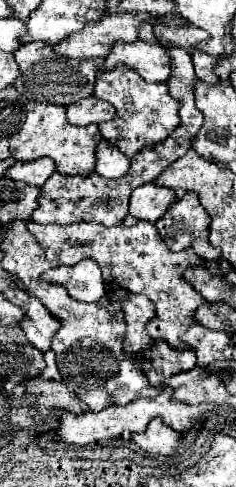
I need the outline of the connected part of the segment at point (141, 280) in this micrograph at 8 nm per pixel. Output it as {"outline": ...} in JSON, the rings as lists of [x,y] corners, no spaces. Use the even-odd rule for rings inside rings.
{"outline":[[[139,220],[135,226],[127,228],[127,226],[103,226],[103,224],[89,224],[89,222],[77,222],[73,226],[61,226],[61,224],[38,224],[33,221],[27,222],[26,227],[37,238],[37,242],[45,248],[47,260],[49,262],[57,262],[57,264],[65,264],[65,266],[73,266],[85,258],[97,260],[97,264],[103,270],[103,280],[109,286],[119,286],[125,288],[129,292],[137,292],[137,294],[145,294],[153,304],[155,304],[155,318],[149,320],[145,324],[145,330],[151,338],[163,338],[167,344],[171,344],[173,348],[187,348],[185,344],[181,344],[179,340],[179,332],[185,330],[193,320],[193,314],[199,306],[207,304],[205,298],[193,290],[191,284],[185,284],[185,280],[181,280],[181,272],[185,266],[193,266],[199,260],[199,256],[193,252],[193,248],[181,250],[181,252],[173,252],[165,246],[165,242],[159,238],[159,232],[155,228],[153,222],[145,222]]]}

